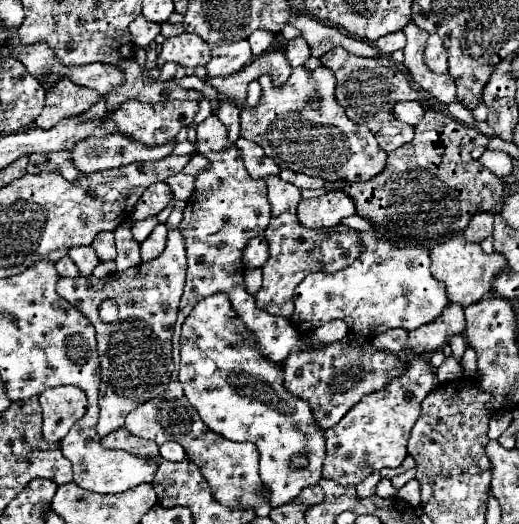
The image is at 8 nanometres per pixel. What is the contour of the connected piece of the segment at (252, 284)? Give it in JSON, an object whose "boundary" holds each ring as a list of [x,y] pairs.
{"boundary":[[[260,268],[246,270],[244,280],[246,280],[246,288],[248,288],[248,292],[250,292],[250,294],[256,294],[256,292],[260,290],[260,286],[262,286],[262,270],[260,270]]]}

